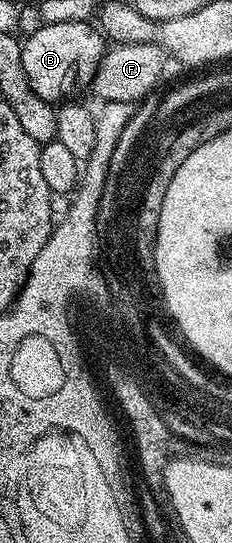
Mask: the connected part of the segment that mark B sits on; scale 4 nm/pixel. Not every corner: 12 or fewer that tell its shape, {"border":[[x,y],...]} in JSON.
{"border":[[82,18],[42,24],[22,45],[40,98],[93,81],[108,44]]}

